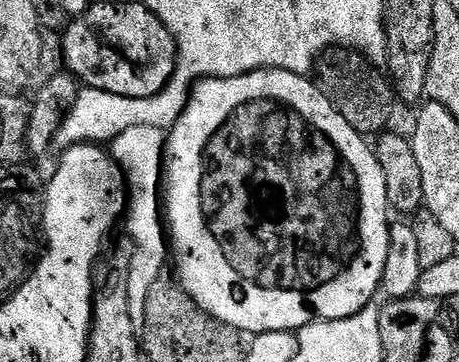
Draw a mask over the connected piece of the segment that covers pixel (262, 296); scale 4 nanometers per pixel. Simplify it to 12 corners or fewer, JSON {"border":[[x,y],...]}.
{"border":[[313,79],[169,129],[182,289],[240,333],[371,307],[385,171]]}

